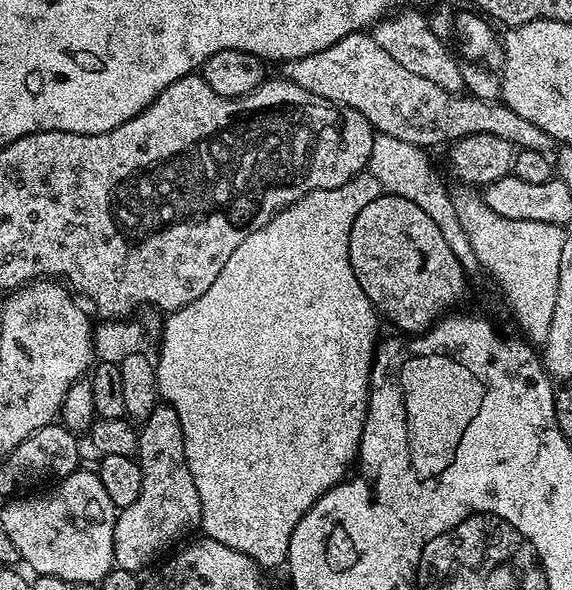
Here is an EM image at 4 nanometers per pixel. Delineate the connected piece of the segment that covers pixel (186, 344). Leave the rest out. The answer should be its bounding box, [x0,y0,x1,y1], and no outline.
[155,171,382,567]

